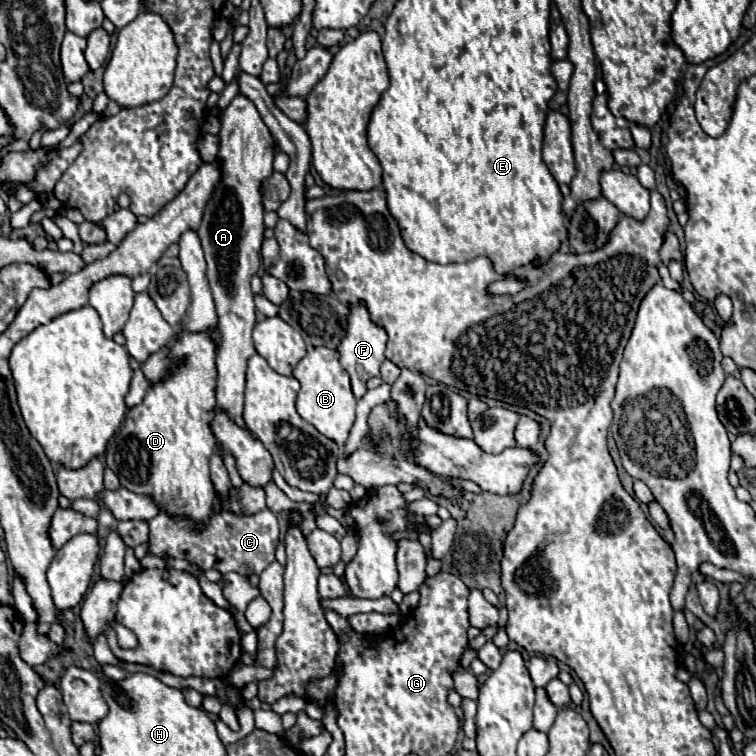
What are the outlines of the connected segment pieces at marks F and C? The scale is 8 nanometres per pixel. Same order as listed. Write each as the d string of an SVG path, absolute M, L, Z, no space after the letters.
M362 304L350 306L352 308L352 316L348 316L348 334L344 336L344 340L338 346L340 352L340 362L344 366L344 370L350 374L352 380L352 392L356 398L362 398L366 394L366 380L380 376L380 364L384 362L384 350L386 350L386 332L372 324L366 308Z
M220 510L210 516L208 528L202 532L196 532L194 522L188 520L176 520L164 512L154 516L148 522L150 538L148 538L148 554L154 554L158 558L184 558L190 564L196 564L200 570L216 568L222 574L236 572L242 576L260 574L268 564L272 564L274 550L280 538L278 532L278 520L276 514L266 510L260 510L252 516L246 514L234 514L230 510Z

